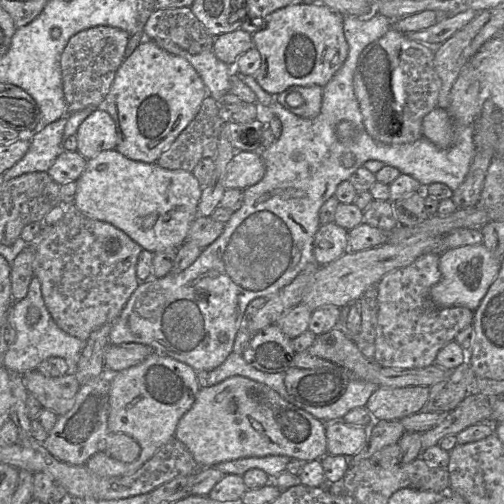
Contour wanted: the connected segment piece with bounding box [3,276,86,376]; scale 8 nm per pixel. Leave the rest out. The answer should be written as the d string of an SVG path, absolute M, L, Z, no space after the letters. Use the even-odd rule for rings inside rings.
M33 277L28 288L27 295L12 304L9 308L9 318L16 330L16 339L9 347L3 358L4 367L10 373L23 375L28 371L36 370L37 366L50 357L60 357L71 364L70 373L74 373L75 364L85 346L86 341L80 340L61 330L51 317L44 303L41 291L41 283L37 277ZM30 308L39 309L41 318L35 325L29 325L26 314Z

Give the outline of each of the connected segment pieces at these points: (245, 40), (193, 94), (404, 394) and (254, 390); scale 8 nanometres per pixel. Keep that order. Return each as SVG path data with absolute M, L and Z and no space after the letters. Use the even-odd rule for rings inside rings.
M236 29L216 36L212 51L219 60L233 66L238 57L253 46L252 34Z
M145 38L133 53L124 59L103 101L103 109L111 115L116 124L118 142L115 150L135 161L156 163L162 152L195 117L207 95L203 80L185 58L167 52L153 39Z
M427 386L378 387L365 407L374 421L400 421L419 413L426 405L430 394Z
M232 376L216 385L200 388L194 404L192 405L190 410L187 411L179 420L175 432L175 437L185 445L185 447L193 456L194 460L201 468L209 468L222 462L250 457L286 456L291 460L297 459L307 463L315 460L320 460L322 457L327 455L327 439L324 422L316 419L314 416L297 407L296 405L286 401L275 390L269 388L268 386L242 376Z

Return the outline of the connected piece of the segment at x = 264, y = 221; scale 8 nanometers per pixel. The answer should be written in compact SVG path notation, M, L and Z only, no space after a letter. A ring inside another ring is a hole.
M376 14L372 17L357 17L353 15L346 15L343 17L343 32L345 39L349 46L349 52L346 60L339 68L339 70L333 75L330 81L324 86L323 94L322 94L322 106L320 109L319 114L314 118L303 118L300 117L291 111L285 109L280 103L275 100L275 97L270 93L266 92L261 88L261 86L257 83L254 76L251 75L243 75L239 74L242 81L251 88L251 90L257 96L257 104L261 108L262 112L266 116L270 117L277 117L282 126L282 131L279 138L275 139L273 143L266 148L263 148L259 154L264 161L265 164L265 174L263 178L255 185L250 186L244 190L244 201L241 208L235 212L233 212L230 219L225 223L224 230L222 234L210 245L202 250L200 256L186 269L181 271L178 274L168 274L163 278L150 278L146 281L140 282L137 289L133 292L131 297L129 298L128 302L125 304L121 314L118 318L114 321L113 327L111 329L109 335L109 343L114 345L124 344L124 343L138 343L144 344L152 347L155 350L155 353L159 355L164 355L170 358L173 358L179 362L185 363L191 368L193 368L196 372L197 371L207 371L210 372L211 370L217 368L221 365L227 357L233 352L233 345L236 338L238 331L245 325L246 319L246 308L249 303L259 297L269 298L275 294L277 294L280 290L282 290L285 286L289 285L308 265L313 262L313 244L314 244L314 237L315 234L320 227L319 221L319 211L321 206L332 196L336 191L337 186L349 178L360 168L365 167L367 170L371 171L372 173L376 174L379 172L385 165L396 167L401 173L411 175L415 179L417 179L421 185L426 188L432 183L443 183L446 184L453 192L462 184L464 181L474 155L477 151L476 143L474 141L474 128L473 126L455 126L454 130L454 144L448 149L441 149L435 146L430 140L426 137L421 137L420 139L416 140L412 143L405 143L405 144L384 144L379 141L374 140L366 131L363 116L360 111L360 106L358 100L356 98L354 92L354 72L357 66L358 58L361 52L368 46L370 43L378 40L383 35L387 33L393 27L393 21L387 18L384 15ZM342 120L349 120L352 121L359 130L359 136L350 144L343 144L341 143L335 134L335 126L338 122ZM346 153L354 154L355 163L351 167L345 167L342 165L342 157Z

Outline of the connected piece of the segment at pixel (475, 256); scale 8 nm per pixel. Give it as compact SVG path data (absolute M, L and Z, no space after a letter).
M483 243L446 250L440 254L441 278L430 289L431 299L440 307L463 306L475 311L496 279L501 265L502 259L496 257Z

